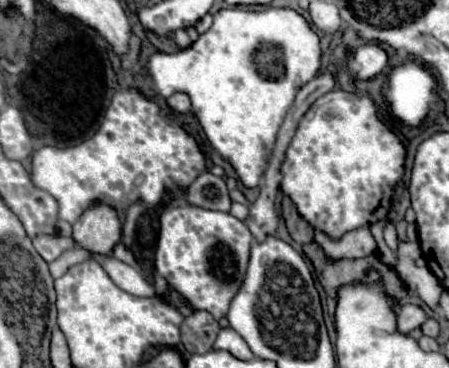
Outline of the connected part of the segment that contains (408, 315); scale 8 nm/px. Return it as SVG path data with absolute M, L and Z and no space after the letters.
M402 305L396 311L396 327L400 333L410 333L426 321L426 313L416 305Z

